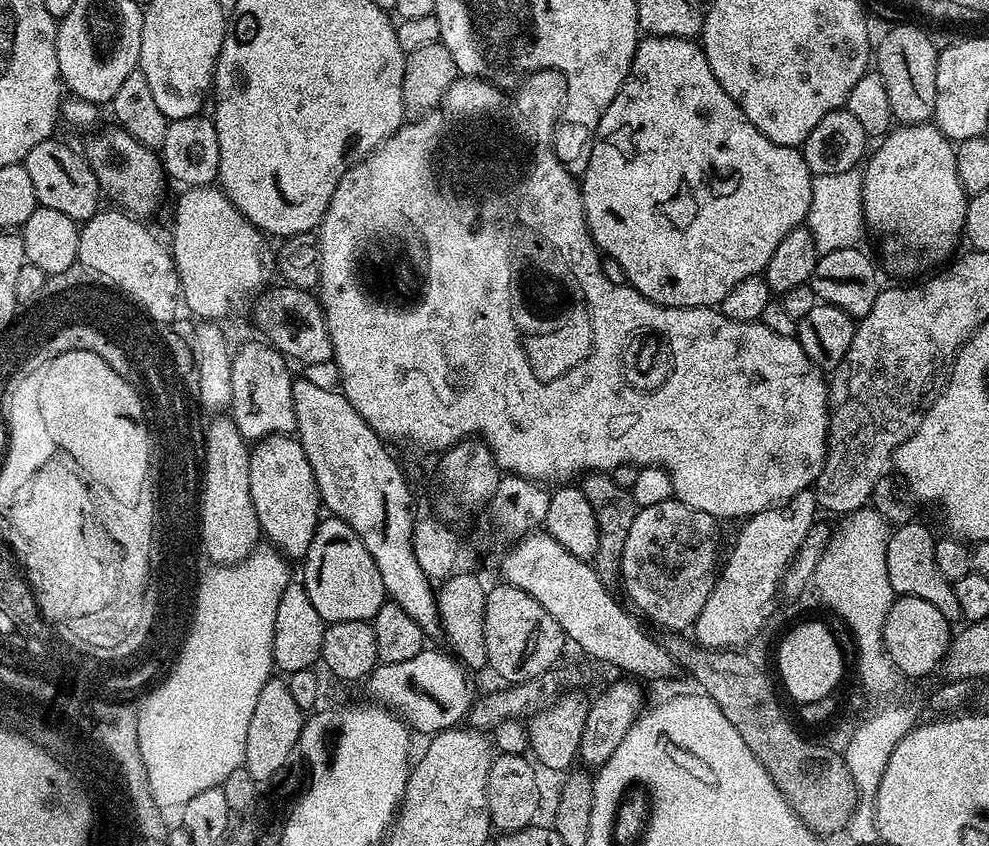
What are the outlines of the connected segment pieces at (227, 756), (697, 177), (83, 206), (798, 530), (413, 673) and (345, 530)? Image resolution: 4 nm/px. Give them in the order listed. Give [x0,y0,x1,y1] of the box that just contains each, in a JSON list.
[[136,546,293,809],[579,35,813,308],[22,139,102,222],[694,490,817,650],[366,646,474,734],[302,514,386,625]]

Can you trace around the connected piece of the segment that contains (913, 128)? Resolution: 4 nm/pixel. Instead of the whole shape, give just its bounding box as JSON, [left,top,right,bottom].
[862,122,969,276]

